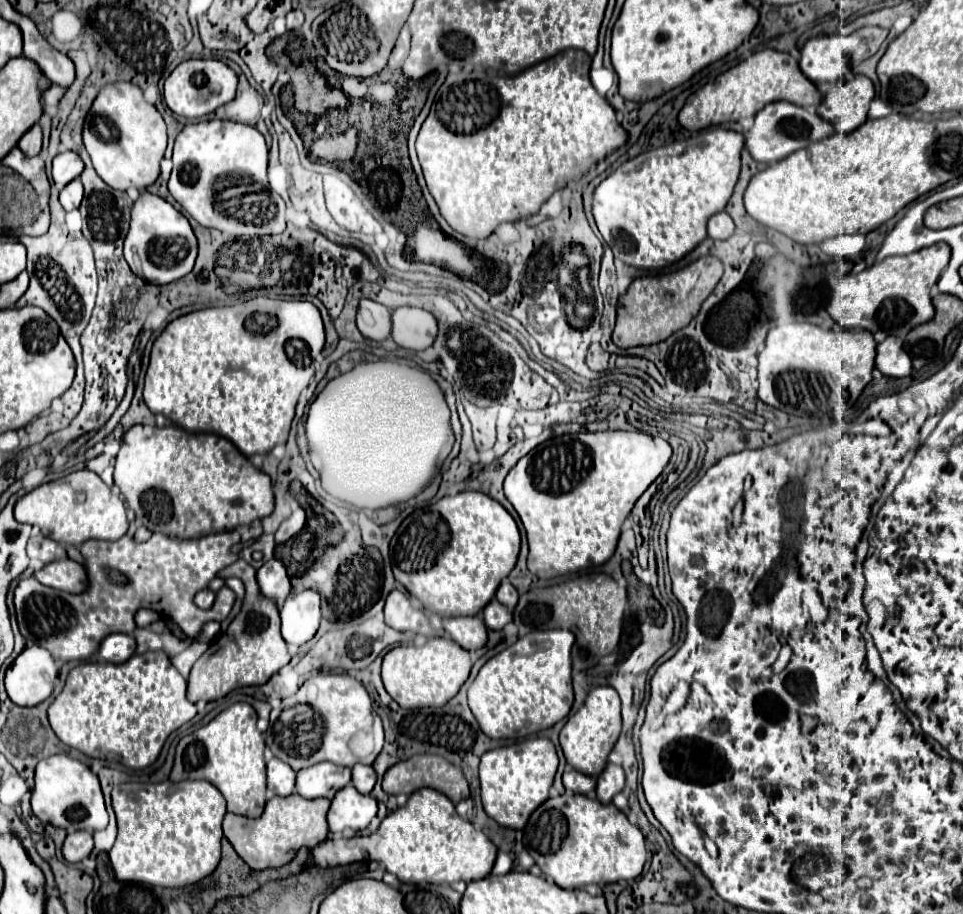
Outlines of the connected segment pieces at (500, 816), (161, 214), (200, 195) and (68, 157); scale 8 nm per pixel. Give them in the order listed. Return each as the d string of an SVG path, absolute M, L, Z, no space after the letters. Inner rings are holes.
M529 737L521 743L487 751L479 763L481 799L485 813L503 827L523 829L531 813L543 801L547 801L557 765L559 761L555 745L545 737Z
M141 191L139 199L131 211L131 229L125 237L125 259L135 275L145 279L147 283L165 285L181 279L193 269L197 257L197 237L187 221L171 203L165 199Z
M221 119L185 125L183 131L177 135L173 147L173 171L169 179L169 193L173 195L173 199L203 227L213 227L235 237L241 235L263 237L283 233L285 231L283 199L279 195L259 195L263 199L253 201L251 195L227 195L227 177L231 175L241 177L245 175L255 183L263 185L263 189L269 187L267 145L263 135L251 125ZM261 201L267 207L261 207Z
M65 151L65 153L59 153L55 159L53 159L53 181L59 189L63 189L69 181L73 181L75 177L81 175L83 171L83 161L77 153L73 151Z

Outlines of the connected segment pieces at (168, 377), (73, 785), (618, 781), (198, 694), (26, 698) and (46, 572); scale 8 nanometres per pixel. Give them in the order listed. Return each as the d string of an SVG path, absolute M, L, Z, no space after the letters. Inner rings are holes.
M255 297L251 301L245 301L241 305L233 305L233 307L209 307L209 309L201 309L201 311L193 311L189 315L177 317L175 321L171 321L165 331L157 337L157 341L153 343L153 351L151 351L151 363L145 375L145 389L143 389L143 399L145 405L149 407L149 411L153 415L163 413L167 419L171 419L175 425L193 431L193 433L215 433L221 435L229 441L233 441L239 451L247 457L255 455L255 453L269 453L275 445L285 445L287 443L287 435L291 429L291 421L295 415L295 405L297 399L301 395L301 391L309 385L309 381L315 375L315 367L313 367L313 359L321 353L325 345L325 329L323 329L323 321L321 321L321 313L319 309L309 303L309 301L281 301L281 299L267 299L267 297Z
M51 755L35 769L35 789L31 797L33 813L49 825L65 829L69 835L63 843L63 857L69 863L83 861L93 849L93 831L105 829L109 815L103 803L103 793L97 775L81 761L67 755ZM85 829L85 831L79 831Z
M609 763L605 767L605 771L597 779L597 789L595 789L597 791L597 799L601 803L611 803L613 795L621 793L623 787L625 787L625 773L623 773L623 769L613 765L613 763Z
M237 559L217 575L219 577L237 575L245 585L245 599L239 615L229 623L227 631L217 641L213 641L205 651L205 655L201 655L201 659L193 665L193 671L189 673L187 679L187 699L191 703L197 703L201 699L217 701L223 699L233 689L247 685L263 685L269 681L273 673L277 673L281 667L285 667L291 661L287 643L281 637L279 613L273 601L261 597L255 581L255 569L243 559Z
M39 645L25 647L5 673L9 699L21 707L33 707L53 693L57 667L49 651Z
M73 559L53 561L53 563L45 565L41 571L37 571L35 577L43 585L49 585L49 587L55 587L55 589L61 589L67 593L83 593L89 585L85 567Z

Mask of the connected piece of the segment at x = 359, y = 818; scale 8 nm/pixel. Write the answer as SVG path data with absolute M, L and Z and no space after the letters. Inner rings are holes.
M353 785L343 787L331 801L327 813L327 823L331 833L341 833L343 829L363 831L377 815L377 801L371 795L359 793Z

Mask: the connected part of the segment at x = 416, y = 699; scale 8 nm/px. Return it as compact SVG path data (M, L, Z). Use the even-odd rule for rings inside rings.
M431 637L425 645L401 645L391 649L383 657L383 685L387 693L403 709L420 709L424 707L441 707L451 697L457 695L459 687L465 683L471 671L469 651L457 647L453 639Z

